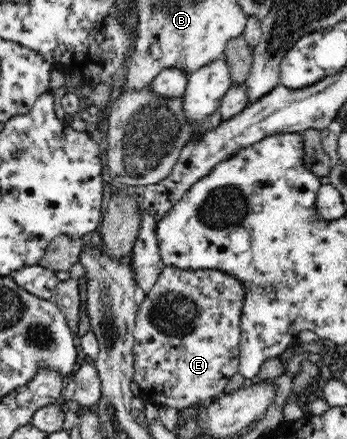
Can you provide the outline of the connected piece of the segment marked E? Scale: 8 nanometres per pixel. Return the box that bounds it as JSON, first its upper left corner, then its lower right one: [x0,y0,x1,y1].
[132,266,247,410]

